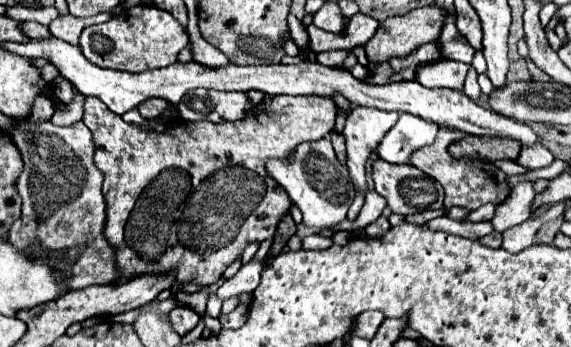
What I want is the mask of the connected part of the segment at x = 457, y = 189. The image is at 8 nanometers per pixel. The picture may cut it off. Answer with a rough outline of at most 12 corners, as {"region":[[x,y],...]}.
{"region":[[455,131],[409,163],[445,189],[445,209],[503,203],[507,175],[489,161],[451,157]]}

